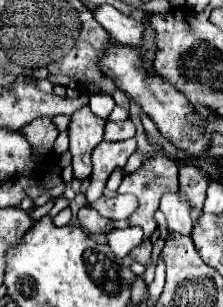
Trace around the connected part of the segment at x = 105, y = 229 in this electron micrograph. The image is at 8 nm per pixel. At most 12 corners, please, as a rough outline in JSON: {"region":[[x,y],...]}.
{"region":[[90,206],[78,210],[78,222],[88,234],[110,234],[114,220]]}

